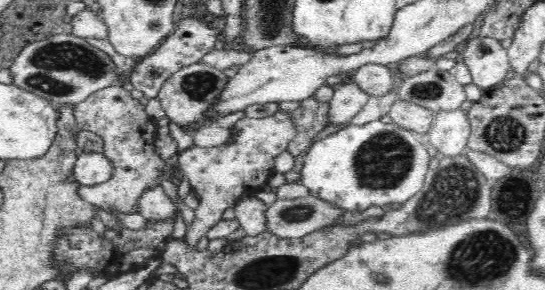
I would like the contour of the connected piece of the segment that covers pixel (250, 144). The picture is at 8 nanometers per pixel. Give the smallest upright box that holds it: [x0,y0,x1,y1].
[174,108,297,248]

